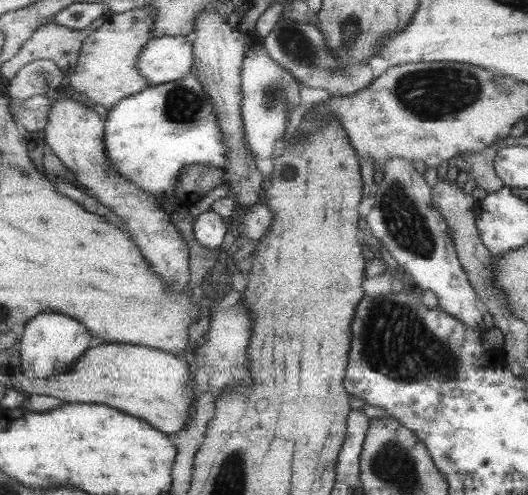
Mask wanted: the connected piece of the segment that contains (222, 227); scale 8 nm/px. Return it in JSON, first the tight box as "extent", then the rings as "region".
{"extent":[193,210,230,251],"region":[[[207,210],[197,216],[193,221],[194,237],[209,251],[223,245],[225,235],[229,233],[230,220],[223,220],[221,215]]]}

